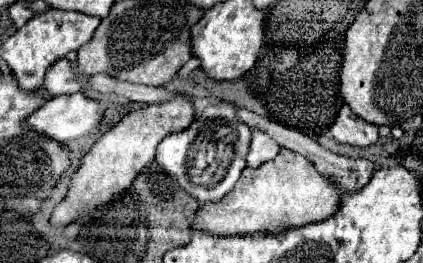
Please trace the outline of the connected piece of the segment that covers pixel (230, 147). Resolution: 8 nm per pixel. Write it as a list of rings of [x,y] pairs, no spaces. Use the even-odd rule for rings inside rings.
[[[230,104],[210,106],[202,118],[194,120],[186,130],[166,136],[156,150],[156,166],[176,178],[176,182],[200,204],[222,200],[238,182],[240,172],[246,168],[246,152],[250,146],[250,128],[238,122]]]

